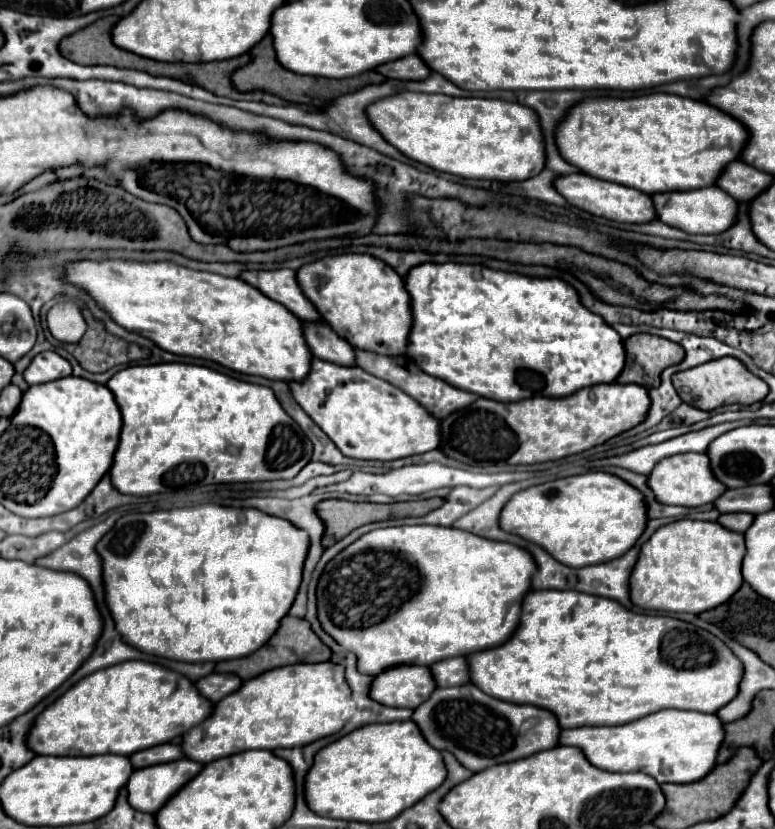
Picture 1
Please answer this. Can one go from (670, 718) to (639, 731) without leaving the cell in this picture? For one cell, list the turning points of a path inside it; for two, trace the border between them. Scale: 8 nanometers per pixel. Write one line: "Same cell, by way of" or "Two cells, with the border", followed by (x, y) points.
Same cell, by way of (654, 728)

